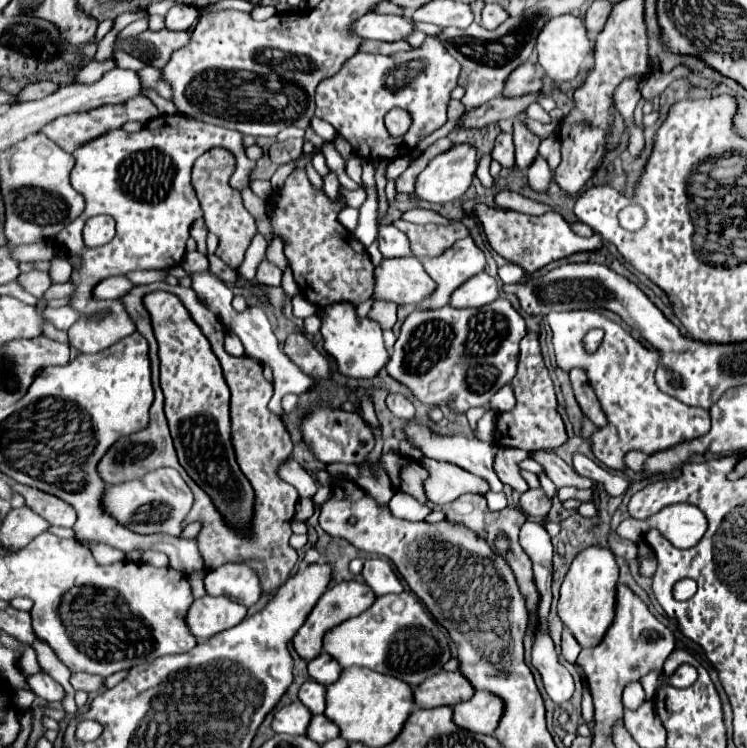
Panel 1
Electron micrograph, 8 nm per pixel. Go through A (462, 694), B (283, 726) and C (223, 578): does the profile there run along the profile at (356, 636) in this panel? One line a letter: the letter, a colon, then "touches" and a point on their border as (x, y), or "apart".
A: touches (428, 677)
B: apart
C: apart

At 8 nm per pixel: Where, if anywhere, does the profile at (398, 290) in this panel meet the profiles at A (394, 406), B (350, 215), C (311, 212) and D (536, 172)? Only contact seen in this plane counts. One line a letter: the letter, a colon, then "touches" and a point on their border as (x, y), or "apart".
A: apart
B: apart
C: touches (374, 280)
D: apart

